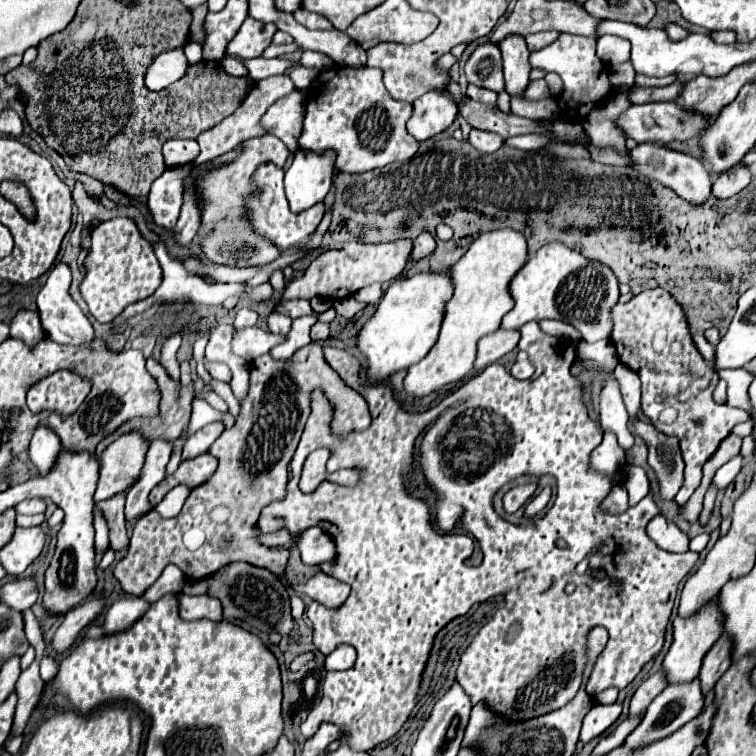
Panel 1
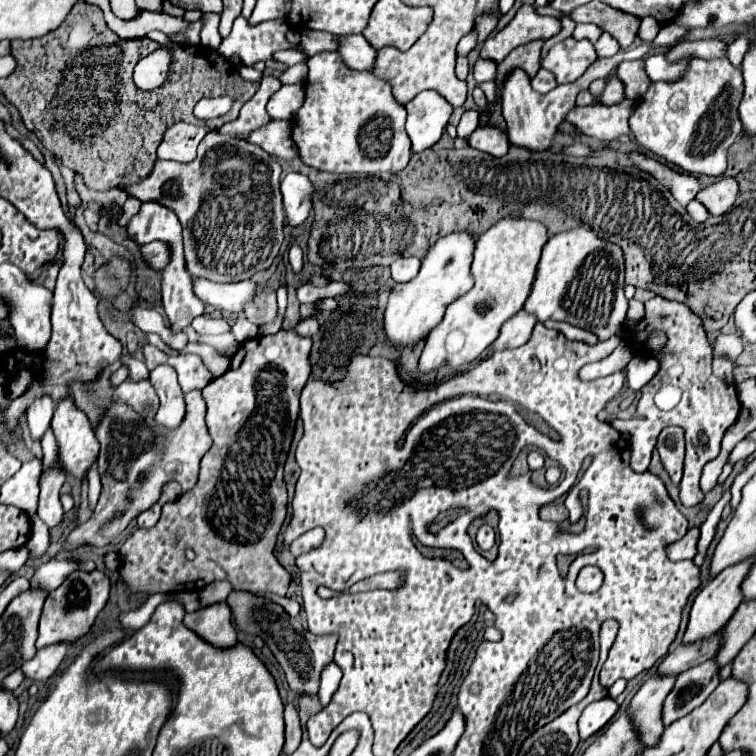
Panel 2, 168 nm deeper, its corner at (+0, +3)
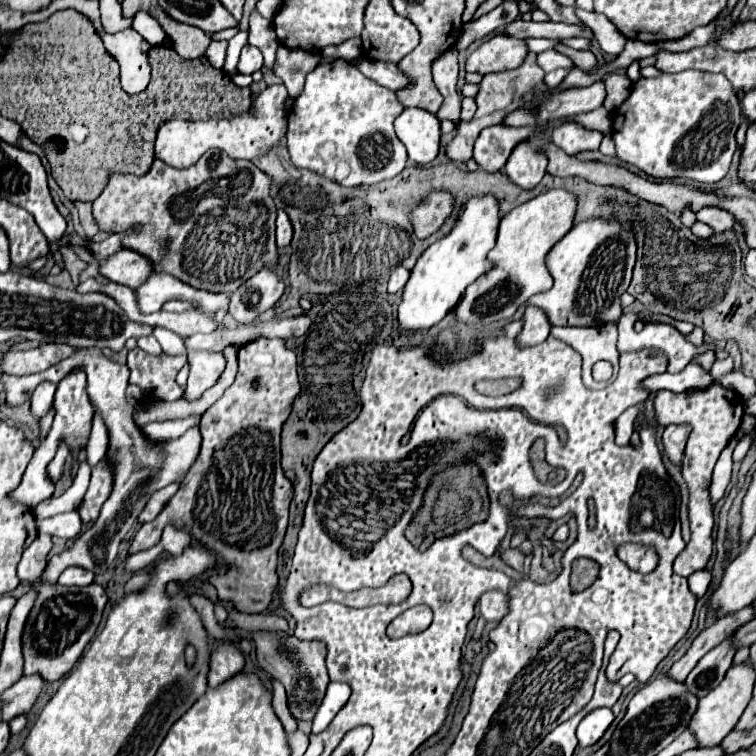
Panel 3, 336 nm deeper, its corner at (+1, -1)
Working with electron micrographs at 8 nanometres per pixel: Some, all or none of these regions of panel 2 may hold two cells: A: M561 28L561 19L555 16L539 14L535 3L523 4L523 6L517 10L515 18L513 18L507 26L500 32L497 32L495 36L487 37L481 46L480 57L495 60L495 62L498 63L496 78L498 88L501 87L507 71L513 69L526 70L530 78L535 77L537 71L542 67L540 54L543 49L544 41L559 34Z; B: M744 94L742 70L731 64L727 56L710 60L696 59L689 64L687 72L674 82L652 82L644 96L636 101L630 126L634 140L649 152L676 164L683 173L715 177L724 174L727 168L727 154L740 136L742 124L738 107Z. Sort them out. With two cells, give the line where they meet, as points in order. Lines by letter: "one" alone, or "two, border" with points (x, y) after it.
A: two, border (543, 41), (539, 38), (521, 44), (498, 63)
B: one

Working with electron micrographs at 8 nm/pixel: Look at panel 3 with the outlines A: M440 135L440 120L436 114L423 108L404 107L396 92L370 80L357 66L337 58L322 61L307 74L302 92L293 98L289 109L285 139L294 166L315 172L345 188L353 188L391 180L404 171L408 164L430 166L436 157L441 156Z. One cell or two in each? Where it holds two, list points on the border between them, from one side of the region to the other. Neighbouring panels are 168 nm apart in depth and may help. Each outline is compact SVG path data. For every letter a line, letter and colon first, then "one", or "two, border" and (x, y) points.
A: two, border (405, 107), (393, 120), (392, 124), (395, 135), (405, 147), (408, 163)

